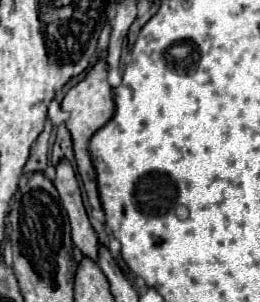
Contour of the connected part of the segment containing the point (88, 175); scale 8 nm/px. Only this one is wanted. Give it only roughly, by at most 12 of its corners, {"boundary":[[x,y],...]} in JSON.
{"boundary":[[103,26],[97,64],[65,94],[67,128],[91,208],[99,210],[89,138],[113,116],[107,82],[111,28]]}

